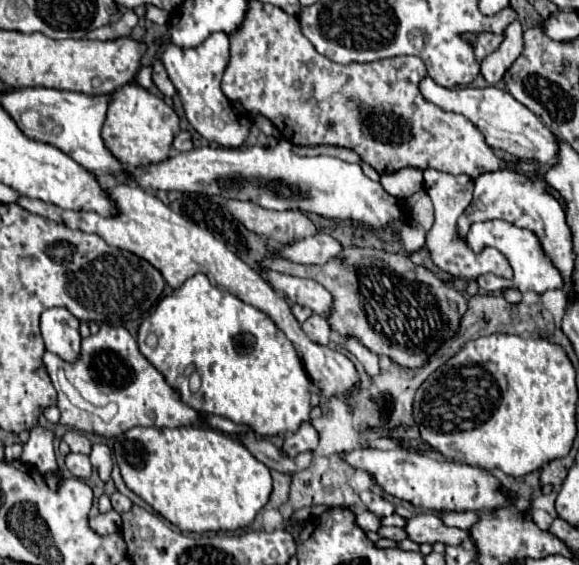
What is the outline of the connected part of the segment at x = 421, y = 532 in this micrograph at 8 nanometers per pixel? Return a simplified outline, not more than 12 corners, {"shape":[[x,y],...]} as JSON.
{"shape":[[438,513],[406,521],[408,539],[418,545],[460,545],[468,531],[446,527]]}

